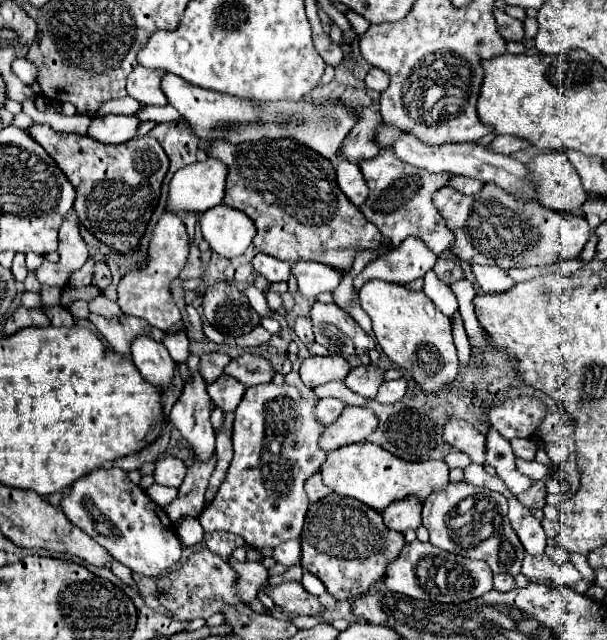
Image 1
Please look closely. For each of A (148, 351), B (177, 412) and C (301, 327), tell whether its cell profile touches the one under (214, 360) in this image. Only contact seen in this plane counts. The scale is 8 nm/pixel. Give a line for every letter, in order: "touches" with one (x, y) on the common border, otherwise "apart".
A: apart
B: touches (199, 372)
C: apart

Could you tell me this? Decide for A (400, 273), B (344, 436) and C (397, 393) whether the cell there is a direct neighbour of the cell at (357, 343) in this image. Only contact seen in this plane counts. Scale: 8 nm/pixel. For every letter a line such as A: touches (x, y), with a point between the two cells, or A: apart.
A: apart
B: apart
C: apart

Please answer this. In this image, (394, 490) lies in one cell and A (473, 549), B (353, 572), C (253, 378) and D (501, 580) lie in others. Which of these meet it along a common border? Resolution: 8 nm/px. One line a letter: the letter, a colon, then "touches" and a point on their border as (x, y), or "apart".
A: touches (436, 490)
B: touches (358, 500)
C: apart
D: apart

